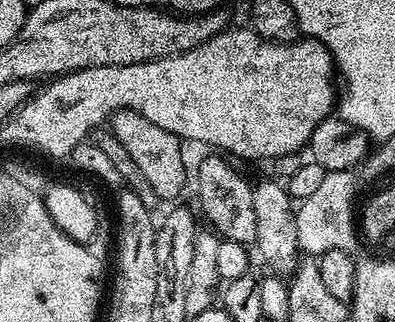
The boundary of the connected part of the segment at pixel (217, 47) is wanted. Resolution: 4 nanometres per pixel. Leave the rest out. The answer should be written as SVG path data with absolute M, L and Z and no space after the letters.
M229 27L223 33L214 35L206 44L176 57L163 57L133 65L96 67L96 73L90 77L96 77L92 81L104 79L104 83L94 83L88 89L94 91L94 107L98 103L96 95L100 85L98 105L114 107L114 113L129 109L150 119L150 123L158 123L162 131L170 131L185 142L201 141L233 158L249 157L252 161L264 161L267 157L268 161L291 153L299 154L314 135L314 127L330 116L338 101L338 89L336 93L332 86L334 62L322 42L297 39L291 45L277 45L275 41L262 39L250 27Z

